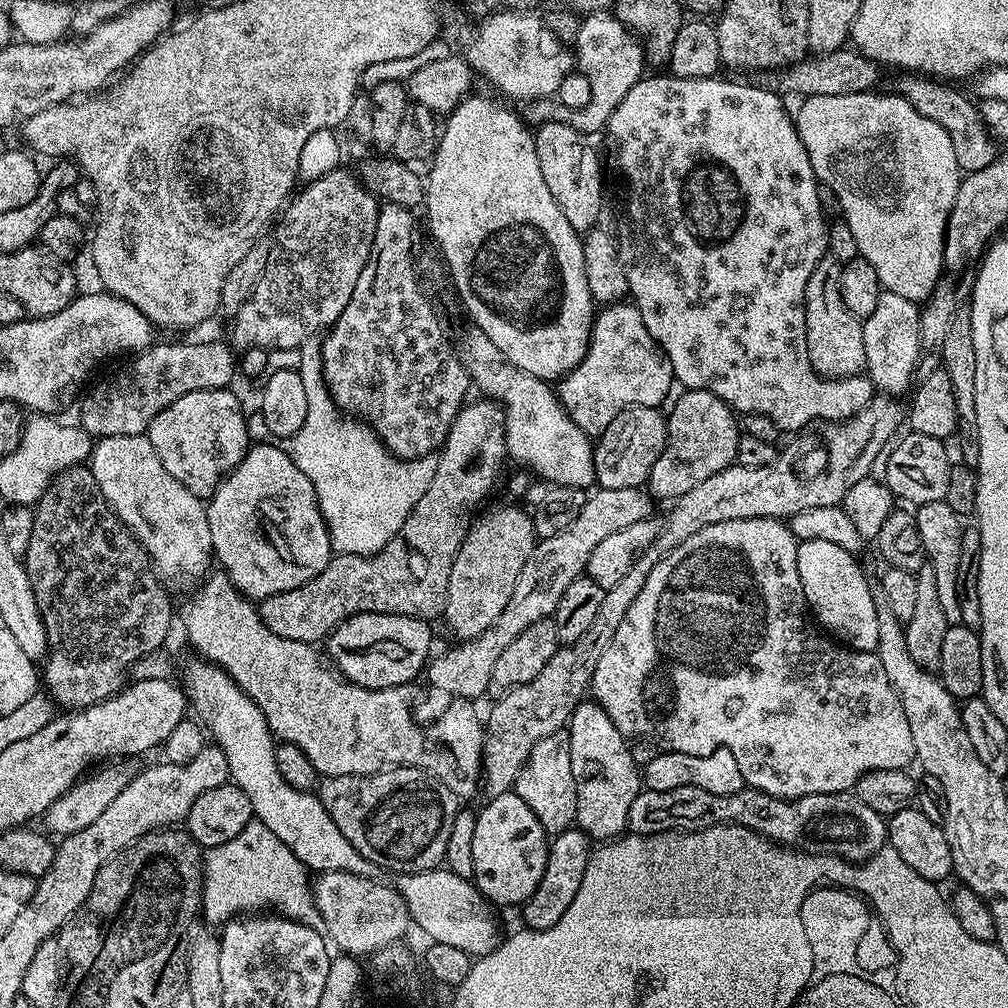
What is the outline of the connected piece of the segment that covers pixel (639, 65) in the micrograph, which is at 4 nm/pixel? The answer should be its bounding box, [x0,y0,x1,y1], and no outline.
[527,11,646,134]

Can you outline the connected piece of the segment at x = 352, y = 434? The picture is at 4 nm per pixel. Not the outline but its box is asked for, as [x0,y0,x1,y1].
[279,342,436,556]

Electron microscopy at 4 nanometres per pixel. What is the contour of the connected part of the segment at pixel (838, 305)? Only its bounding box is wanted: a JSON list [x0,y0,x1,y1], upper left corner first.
[806,254,866,378]

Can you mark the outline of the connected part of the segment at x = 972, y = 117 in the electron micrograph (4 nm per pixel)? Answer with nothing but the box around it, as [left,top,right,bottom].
[895,74,998,173]

